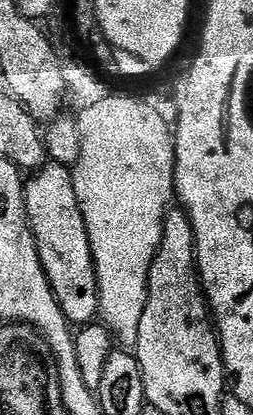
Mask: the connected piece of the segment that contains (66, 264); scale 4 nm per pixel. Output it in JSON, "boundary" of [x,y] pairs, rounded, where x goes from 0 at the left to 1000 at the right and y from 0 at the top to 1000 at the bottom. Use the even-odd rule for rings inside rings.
{"boundary":[[[174,390],[103,434],[91,482],[107,506],[107,540],[138,573],[162,648],[178,648],[178,667],[209,696],[209,716],[225,716],[225,735],[241,735],[241,754],[257,754],[265,776],[285,783],[340,783],[379,776],[391,757],[391,699],[352,561],[304,494],[304,465],[289,465],[281,417],[277,402]]]}

